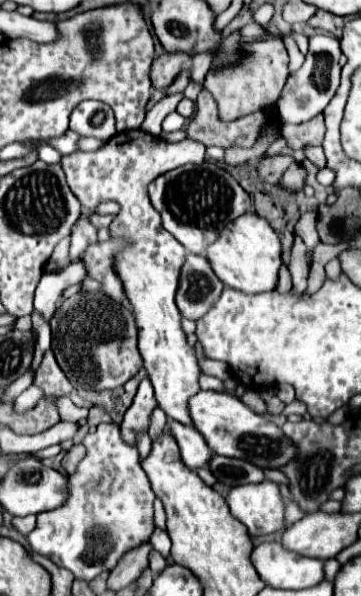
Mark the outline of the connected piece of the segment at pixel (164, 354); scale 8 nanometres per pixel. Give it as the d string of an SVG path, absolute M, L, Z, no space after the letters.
M141 129L117 133L97 151L75 151L61 159L63 171L67 175L67 185L83 209L94 211L103 201L117 201L121 205L119 215L113 219L111 235L129 237L133 245L119 253L115 271L125 285L125 293L131 301L131 309L137 321L139 353L153 383L159 407L167 413L167 417L191 427L193 421L189 417L189 399L201 389L201 367L197 353L189 345L181 327L183 317L175 305L179 271L185 263L187 249L171 233L165 233L161 217L149 201L147 187L165 171L203 161L205 145L189 139L167 143L161 137L153 137Z

